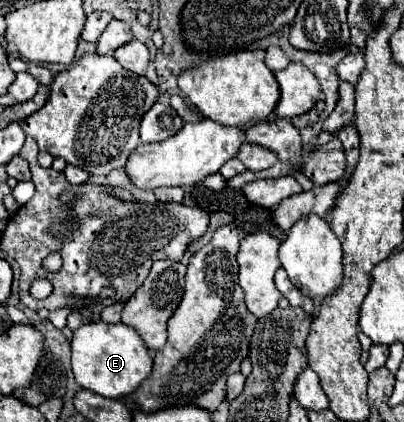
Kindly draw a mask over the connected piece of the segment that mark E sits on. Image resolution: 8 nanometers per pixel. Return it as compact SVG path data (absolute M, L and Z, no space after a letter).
M95 321L75 329L75 337L71 341L71 367L75 381L81 387L87 387L109 399L121 399L125 395L131 395L147 379L151 365L151 351L143 345L137 331L123 323L109 325Z

